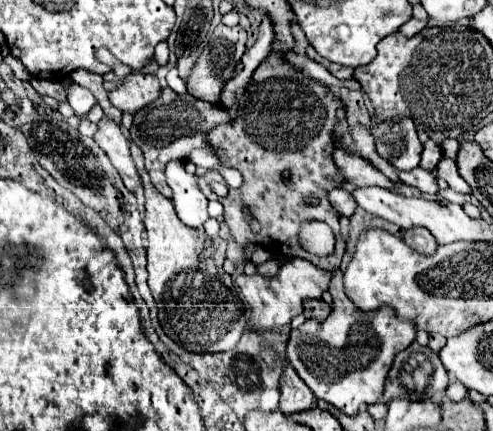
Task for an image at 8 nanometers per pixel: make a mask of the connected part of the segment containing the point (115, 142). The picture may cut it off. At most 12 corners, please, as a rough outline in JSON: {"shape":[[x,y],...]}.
{"shape":[[114,121],[98,123],[94,141],[118,169],[126,189],[142,187],[130,143]]}

